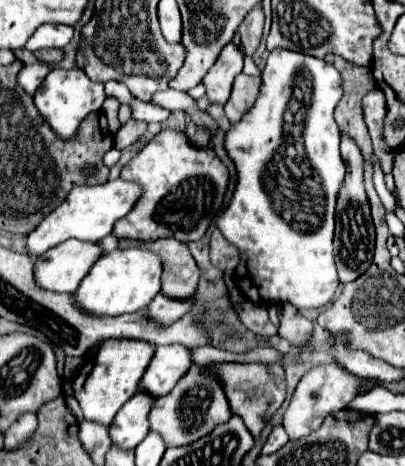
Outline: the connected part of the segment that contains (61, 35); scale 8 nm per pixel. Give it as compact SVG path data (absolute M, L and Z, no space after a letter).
M41 24L29 42L25 44L27 50L35 52L39 48L63 48L73 36L73 28L65 24Z

